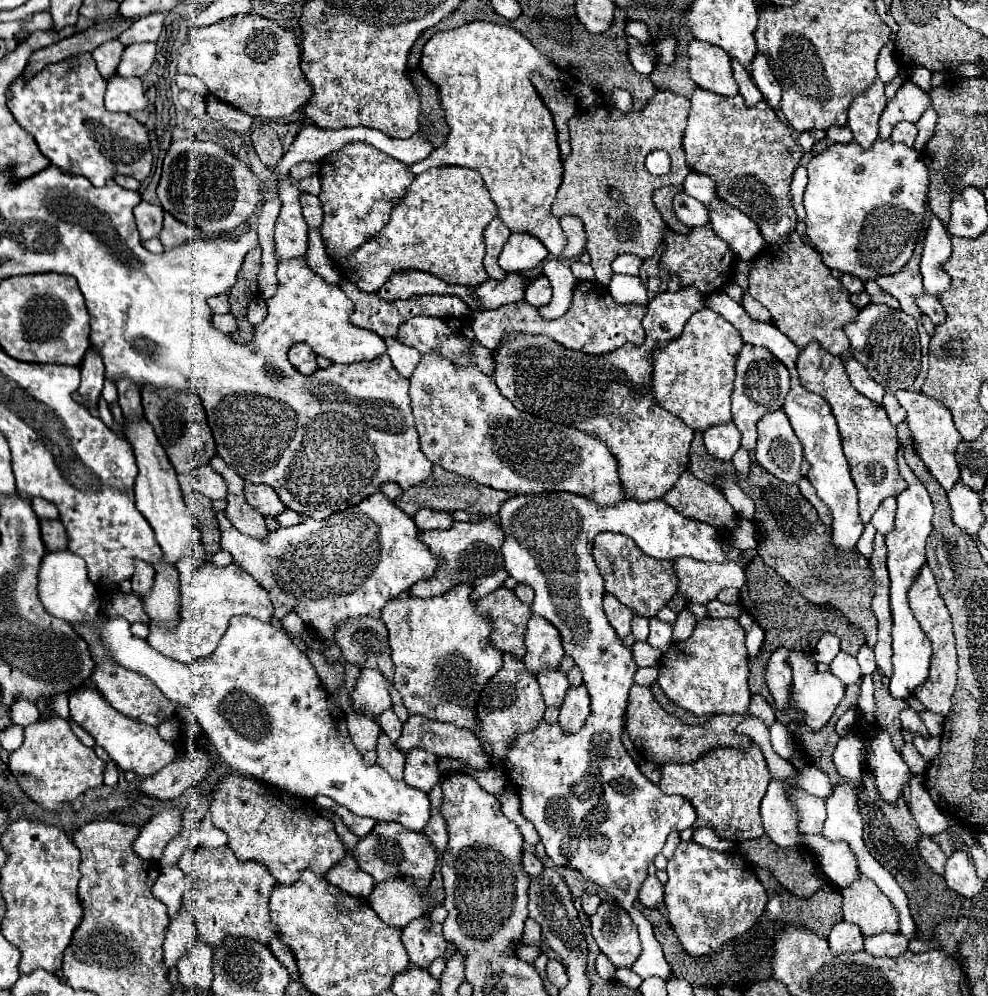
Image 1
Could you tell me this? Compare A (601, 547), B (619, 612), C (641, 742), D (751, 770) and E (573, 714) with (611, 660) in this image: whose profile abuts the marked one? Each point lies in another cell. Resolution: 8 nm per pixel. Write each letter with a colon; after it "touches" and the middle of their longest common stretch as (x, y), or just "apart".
A: touches (634, 543)
B: touches (607, 618)
C: touches (626, 707)
D: touches (682, 797)
E: touches (585, 719)

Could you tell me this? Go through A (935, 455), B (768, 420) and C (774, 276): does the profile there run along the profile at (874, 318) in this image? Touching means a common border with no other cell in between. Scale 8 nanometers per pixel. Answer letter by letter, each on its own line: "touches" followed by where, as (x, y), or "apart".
A: touches (902, 389)
B: apart
C: touches (846, 334)

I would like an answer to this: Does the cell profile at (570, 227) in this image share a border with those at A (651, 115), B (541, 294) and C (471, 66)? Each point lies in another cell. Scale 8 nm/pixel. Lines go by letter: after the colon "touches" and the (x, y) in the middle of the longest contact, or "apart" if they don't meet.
A: touches (582, 225)
B: apart
C: touches (564, 235)

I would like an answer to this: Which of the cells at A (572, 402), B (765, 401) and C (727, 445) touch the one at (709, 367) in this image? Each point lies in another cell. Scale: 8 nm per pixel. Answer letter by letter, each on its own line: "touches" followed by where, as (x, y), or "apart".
A: touches (652, 374)
B: touches (733, 381)
C: touches (716, 424)

